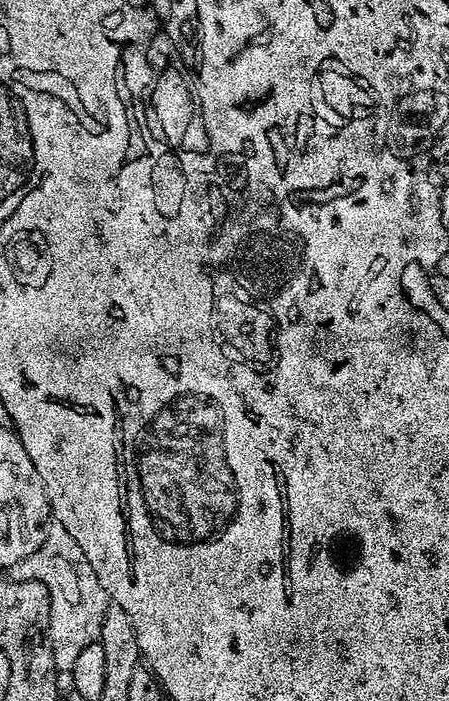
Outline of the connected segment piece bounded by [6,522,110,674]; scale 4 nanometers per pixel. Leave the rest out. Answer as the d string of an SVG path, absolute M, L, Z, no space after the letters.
M52 522L45 531L42 546L38 546L30 558L22 558L22 562L11 565L6 576L9 580L37 580L46 586L50 594L48 645L52 647L57 673L71 674L82 650L99 641L102 622L110 607L110 598L106 590L102 590L102 582L98 582L98 574L94 574L86 554L82 554L78 542L66 534L61 524Z

